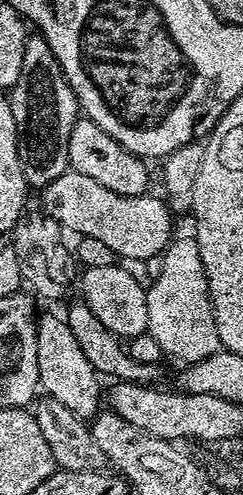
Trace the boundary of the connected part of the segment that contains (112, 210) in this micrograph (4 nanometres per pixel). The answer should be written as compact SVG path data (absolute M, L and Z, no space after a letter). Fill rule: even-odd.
M68 170L60 178L41 189L45 215L62 225L67 233L78 232L79 237L97 238L108 245L108 252L115 257L138 258L150 262L161 257L170 245L170 219L172 213L165 201L153 194L125 196L100 186L88 174Z

